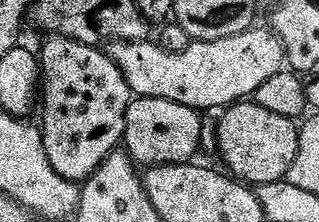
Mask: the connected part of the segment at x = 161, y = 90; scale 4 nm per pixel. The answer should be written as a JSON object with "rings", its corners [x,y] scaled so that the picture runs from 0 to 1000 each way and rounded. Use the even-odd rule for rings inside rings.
{"rings":[[[793,117],[787,140],[762,140],[734,167],[696,167],[683,185],[605,185],[577,230],[527,230],[505,212],[498,189],[448,176],[417,194],[348,198],[335,239],[370,293],[370,311],[382,311],[417,432],[442,446],[495,437],[508,455],[558,455],[558,473],[583,473],[611,500],[649,509],[674,482],[712,491],[734,464],[787,450],[803,410],[821,401],[834,365],[846,365],[846,347],[893,315],[897,234],[887,185],[865,162],[862,140],[837,117],[815,117]]]}

